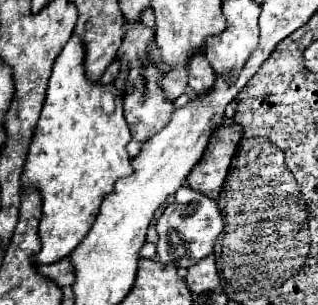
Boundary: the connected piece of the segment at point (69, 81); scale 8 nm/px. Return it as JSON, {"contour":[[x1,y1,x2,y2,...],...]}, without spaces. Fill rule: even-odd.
{"contour":[[71,37,71,39,67,41,67,45,63,47,63,51,59,53,59,57,55,59,53,73,51,73,51,77,49,77,47,99,45,99,45,103,43,103,43,111,41,111,41,117,39,117,37,127,35,127,35,133,33,133,33,141,31,141,31,147,29,147,27,161,25,161,25,171,21,173,21,187,23,187,23,191,29,191,29,189,33,187,33,189,39,191,39,195,41,195,41,199,43,199,43,205,41,205,43,215,41,215,41,221,39,221,41,251,39,251,37,255,33,255,33,259,31,259,33,263,37,263,37,265,55,263,55,261,67,257,67,255,85,239,85,235,89,233,91,225,95,223,95,217,97,217,97,213,99,213,99,205,101,205,103,197,113,189,113,183,115,183,117,179,121,179,121,177,125,177,125,175,129,175,129,173,133,171,131,157,129,157,129,153,127,153,127,149,125,149,129,141,131,141,131,129,129,129,129,125,127,125,127,121,125,121,125,115,123,115,123,97,117,95,117,91,115,91,113,85,99,85,99,83,95,85,95,83,91,83,91,81,85,77,85,71,83,71,83,43,81,43,81,39]]}

